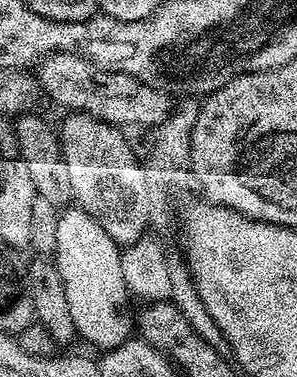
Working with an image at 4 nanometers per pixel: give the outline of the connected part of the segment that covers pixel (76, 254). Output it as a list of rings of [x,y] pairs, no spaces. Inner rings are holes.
[[[72,205],[60,211],[54,262],[62,273],[62,286],[66,288],[66,302],[74,316],[77,336],[100,347],[101,352],[122,345],[134,331],[134,317],[128,313],[130,292],[126,277],[122,277],[121,250],[110,233],[81,207]]]

